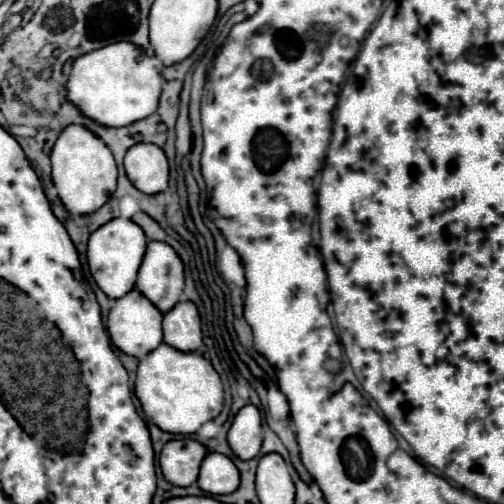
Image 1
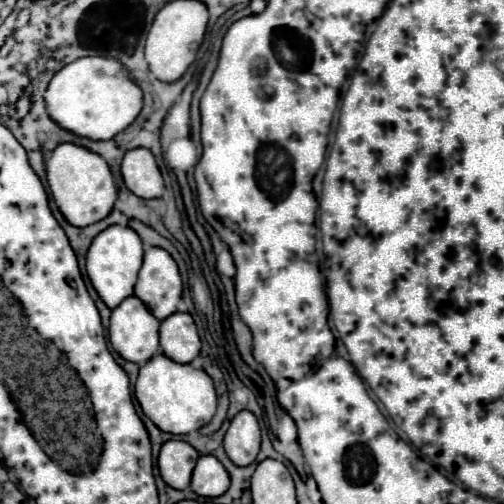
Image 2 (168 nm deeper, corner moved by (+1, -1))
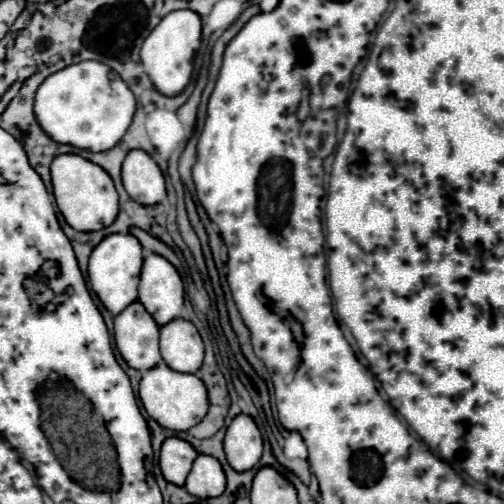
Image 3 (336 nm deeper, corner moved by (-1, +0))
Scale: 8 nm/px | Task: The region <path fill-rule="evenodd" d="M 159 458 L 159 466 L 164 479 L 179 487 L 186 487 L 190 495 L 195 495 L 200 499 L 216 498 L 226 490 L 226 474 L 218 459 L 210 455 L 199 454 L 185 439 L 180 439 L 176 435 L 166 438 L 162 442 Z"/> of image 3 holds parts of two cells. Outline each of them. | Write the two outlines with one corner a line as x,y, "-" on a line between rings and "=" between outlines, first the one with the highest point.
176,435
166,438
162,442
159,457
159,466
164,479
179,487
185,485
198,454
185,439
180,439
=
198,454
184,487
200,499
216,498
226,490
227,478
216,457

